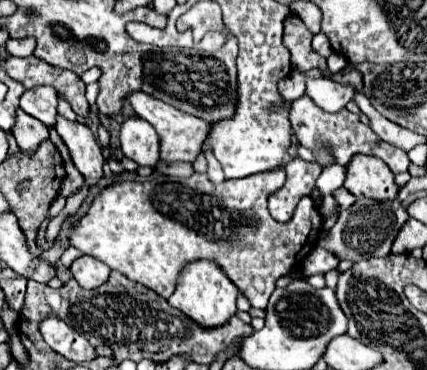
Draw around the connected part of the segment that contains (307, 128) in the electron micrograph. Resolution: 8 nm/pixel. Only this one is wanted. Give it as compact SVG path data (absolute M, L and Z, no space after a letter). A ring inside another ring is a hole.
M302 96L298 100L292 102L292 110L290 110L290 122L292 122L292 130L298 138L298 142L306 148L316 148L316 146L330 146L330 150L334 152L334 160L336 164L348 164L348 160L354 156L354 154L372 154L380 160L384 160L390 170L394 174L408 172L408 166L410 166L410 160L408 160L408 154L388 142L382 142L368 126L364 126L360 122L360 118L352 112L348 112L346 108L340 110L340 112L324 112L322 108L318 108L308 96Z

